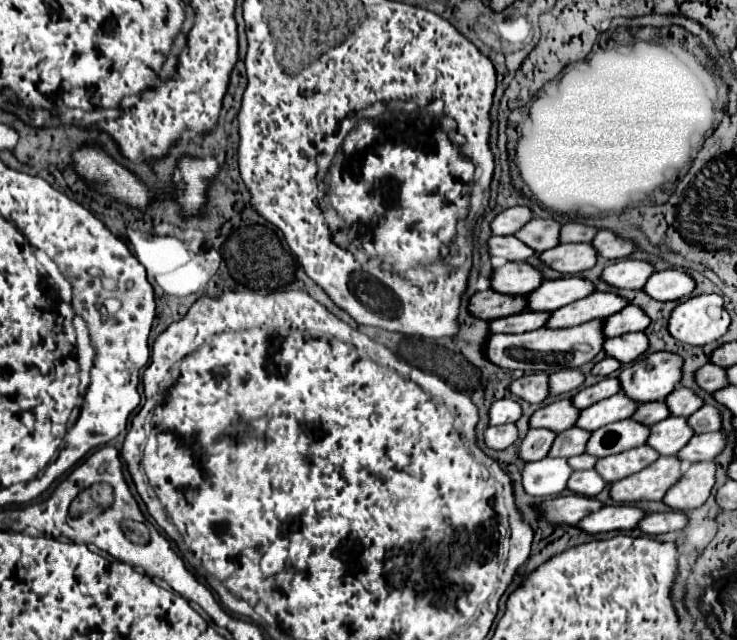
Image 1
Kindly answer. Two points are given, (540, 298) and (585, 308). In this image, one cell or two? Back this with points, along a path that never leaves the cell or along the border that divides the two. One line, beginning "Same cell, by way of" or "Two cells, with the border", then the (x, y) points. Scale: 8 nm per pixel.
Two cells, with the border (552, 312), (565, 307), (565, 305), (570, 305), (579, 299), (584, 299), (595, 292)

